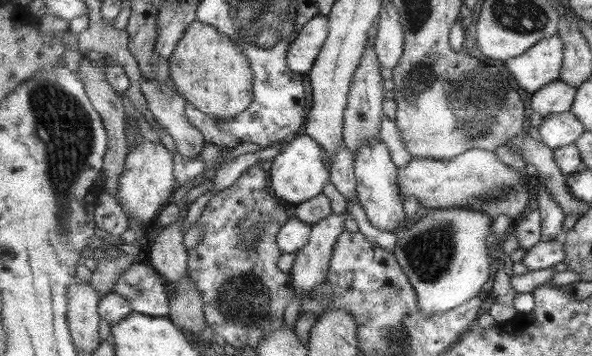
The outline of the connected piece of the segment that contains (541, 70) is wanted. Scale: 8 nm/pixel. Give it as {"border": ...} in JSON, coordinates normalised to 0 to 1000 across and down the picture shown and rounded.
{"border":[[[944,96],[919,107],[889,152],[855,174],[856,194],[878,244],[900,267],[922,239],[948,222],[956,126]]]}

